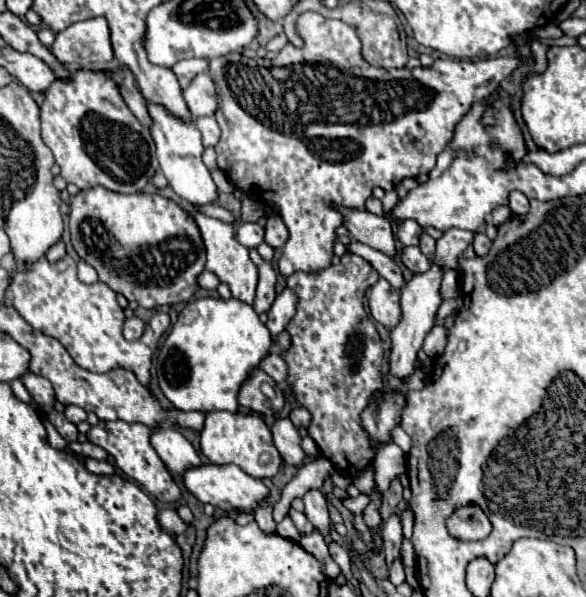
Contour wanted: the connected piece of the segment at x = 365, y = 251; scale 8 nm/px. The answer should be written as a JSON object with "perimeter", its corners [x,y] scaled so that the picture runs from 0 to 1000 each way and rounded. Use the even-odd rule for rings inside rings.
{"perimeter":[[[599,405],[592,415],[596,415],[596,422],[623,432],[647,456],[647,462],[654,462],[671,482],[684,482],[691,476],[684,449],[664,429],[657,429],[654,422],[633,415],[626,409],[616,409],[616,405]]]}

